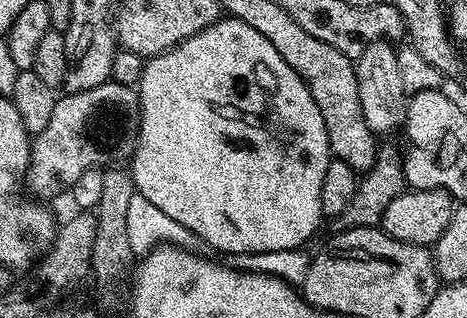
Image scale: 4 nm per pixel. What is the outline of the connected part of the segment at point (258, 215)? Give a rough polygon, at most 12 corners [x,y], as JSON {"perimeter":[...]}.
{"perimeter":[[248,22],[143,63],[134,191],[230,256],[324,223],[306,81]]}

